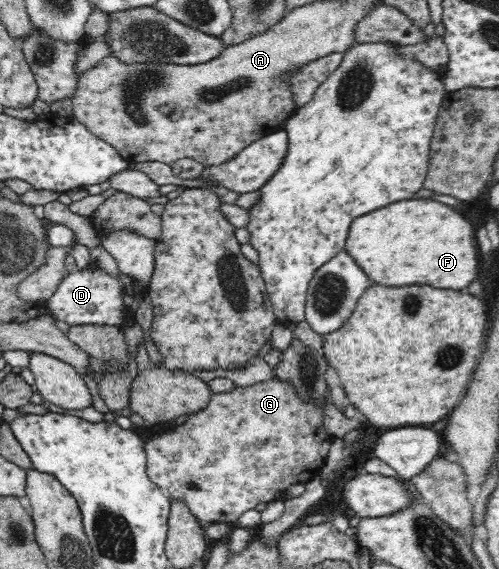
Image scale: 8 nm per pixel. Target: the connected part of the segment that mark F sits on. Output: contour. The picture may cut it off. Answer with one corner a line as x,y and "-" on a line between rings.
432,198
406,199
354,219
346,252
382,285
428,283
440,289
464,289
478,277
474,225
450,205

